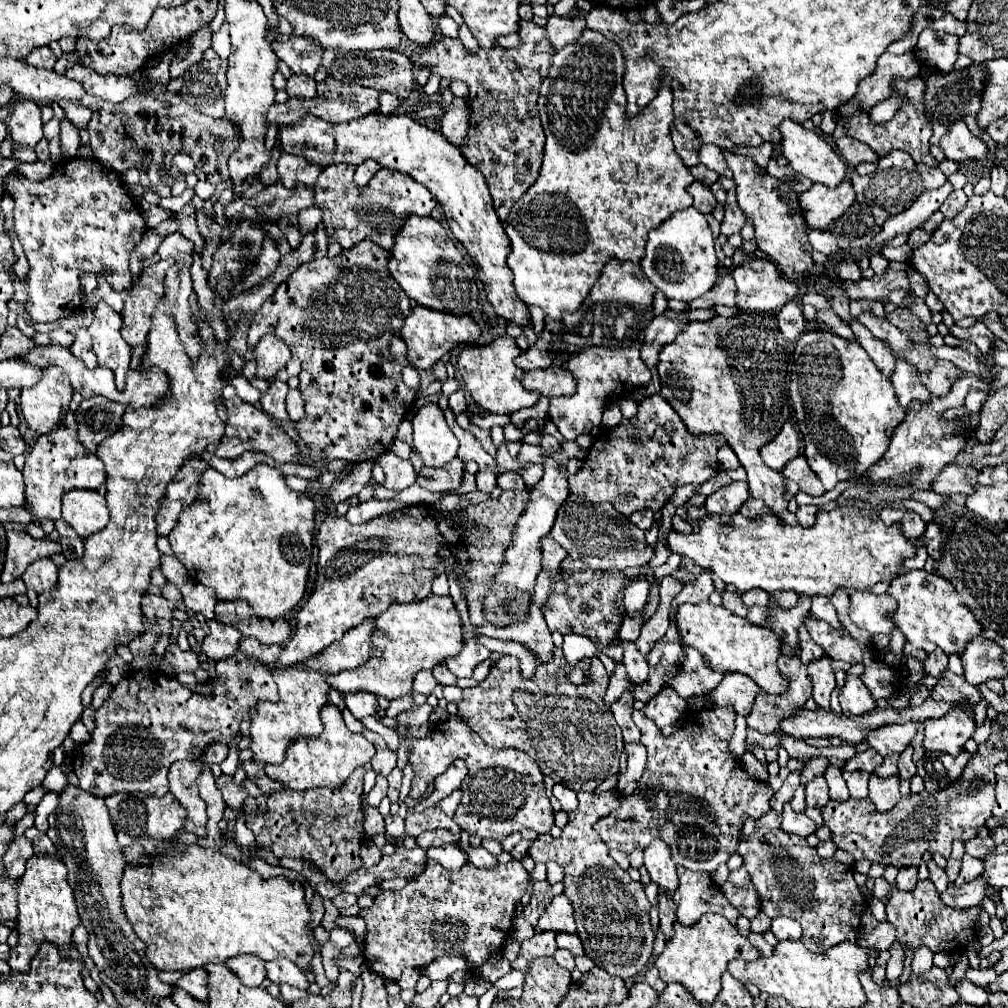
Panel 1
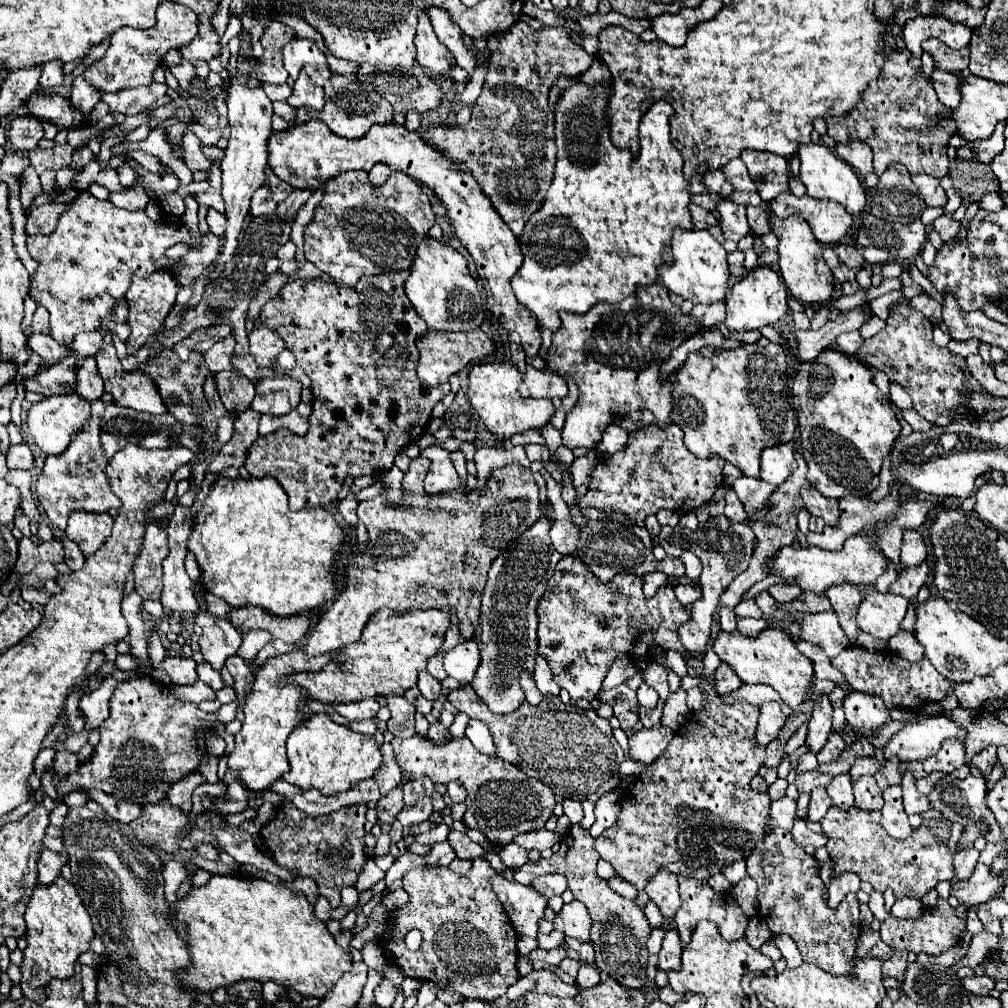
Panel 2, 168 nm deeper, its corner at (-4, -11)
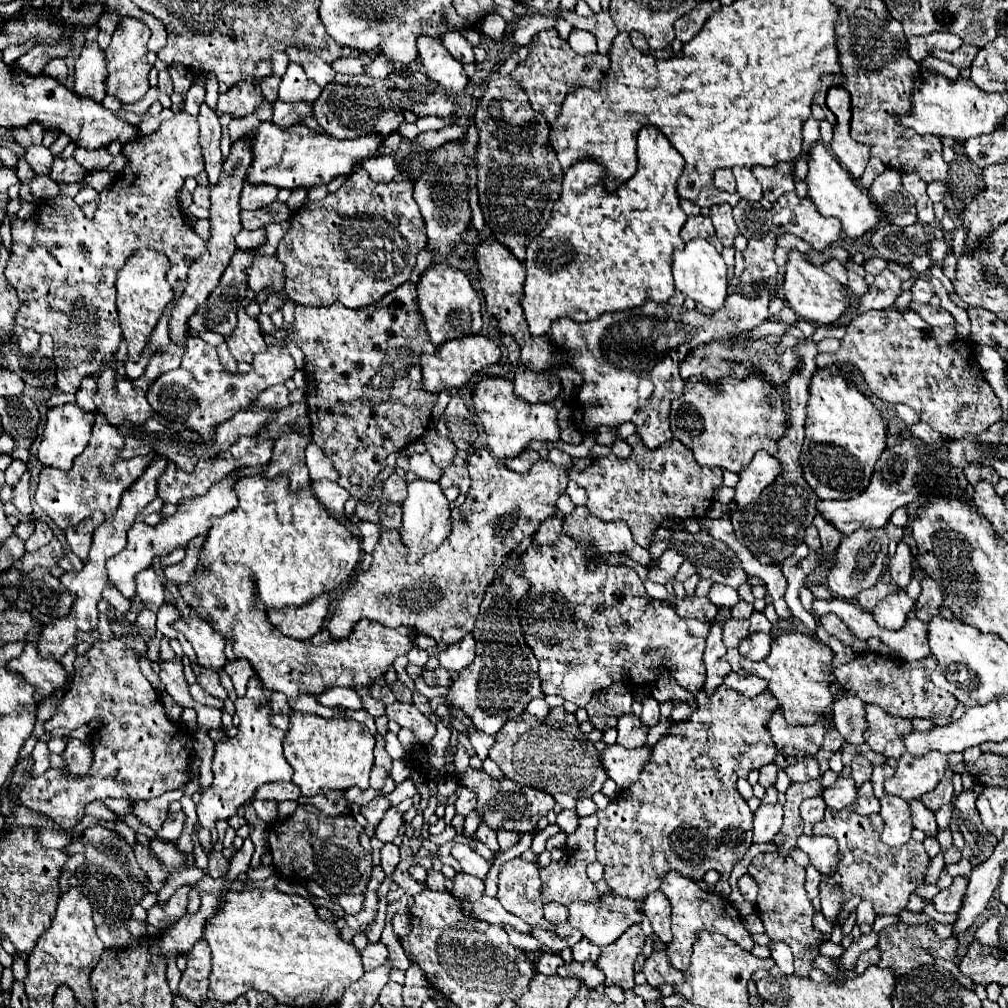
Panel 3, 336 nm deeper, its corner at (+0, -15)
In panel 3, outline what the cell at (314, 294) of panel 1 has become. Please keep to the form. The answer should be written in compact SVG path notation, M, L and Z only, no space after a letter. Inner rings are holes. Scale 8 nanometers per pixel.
M405 281L397 291L389 291L389 295L383 295L381 301L377 301L373 307L361 307L361 309L349 309L341 303L333 303L329 307L295 307L295 321L293 329L277 329L269 315L261 313L257 317L261 331L279 339L279 341L291 341L295 343L303 355L305 355L305 401L309 407L309 419L311 419L311 433L305 435L281 435L273 445L273 457L265 465L265 475L269 479L275 479L279 475L285 475L289 479L289 489L299 491L299 487L309 487L309 471L305 465L305 445L317 443L321 451L333 461L335 469L339 471L339 485L349 489L353 497L359 497L369 487L373 487L375 477L385 467L385 459L393 451L401 451L407 445L419 441L425 431L429 429L429 417L431 409L437 401L437 395L427 393L421 385L421 367L419 357L429 349L429 353L435 351L429 337L425 335L421 315L417 311L415 303L415 285L411 281ZM351 473L361 475L361 483L355 487L349 483Z

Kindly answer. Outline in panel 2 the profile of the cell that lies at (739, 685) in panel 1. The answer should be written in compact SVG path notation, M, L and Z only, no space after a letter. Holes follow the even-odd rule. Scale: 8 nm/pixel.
M775 701L763 703L761 715L759 715L759 727L757 727L757 741L761 745L771 743L785 727L785 721L787 721L787 717L783 715L779 703L775 703Z

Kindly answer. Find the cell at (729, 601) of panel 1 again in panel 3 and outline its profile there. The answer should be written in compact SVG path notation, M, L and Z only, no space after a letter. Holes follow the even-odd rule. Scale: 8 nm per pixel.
M749 633L739 643L739 653L751 661L761 661L767 657L771 645L771 635L767 633Z

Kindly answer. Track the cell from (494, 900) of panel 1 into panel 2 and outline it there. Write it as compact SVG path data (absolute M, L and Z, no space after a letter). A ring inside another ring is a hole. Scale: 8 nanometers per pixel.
M483 859L473 861L473 869L467 875L457 875L447 867L413 867L403 877L403 889L409 900L403 907L391 913L383 947L391 955L391 959L399 965L399 969L407 977L415 977L421 981L433 981L439 987L453 987L467 999L495 1001L505 997L509 985L519 979L517 971L517 933L509 923L501 903L491 891L491 877L495 869ZM411 929L419 929L423 933L423 943L417 951L409 951L405 947L405 935Z

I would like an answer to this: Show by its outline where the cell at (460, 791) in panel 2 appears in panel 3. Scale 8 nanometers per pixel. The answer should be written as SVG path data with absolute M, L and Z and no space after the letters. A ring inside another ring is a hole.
M459 785L459 787L457 787L457 801L455 801L455 809L457 809L457 813L461 813L461 815L469 815L469 813L475 809L475 803L477 803L475 793Z

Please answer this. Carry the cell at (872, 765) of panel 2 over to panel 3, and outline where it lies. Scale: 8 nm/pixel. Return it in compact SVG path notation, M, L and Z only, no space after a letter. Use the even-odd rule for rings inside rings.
M857 755L851 761L851 777L855 779L857 787L861 787L861 783L865 783L871 777L871 771L873 771L873 765L863 755Z

